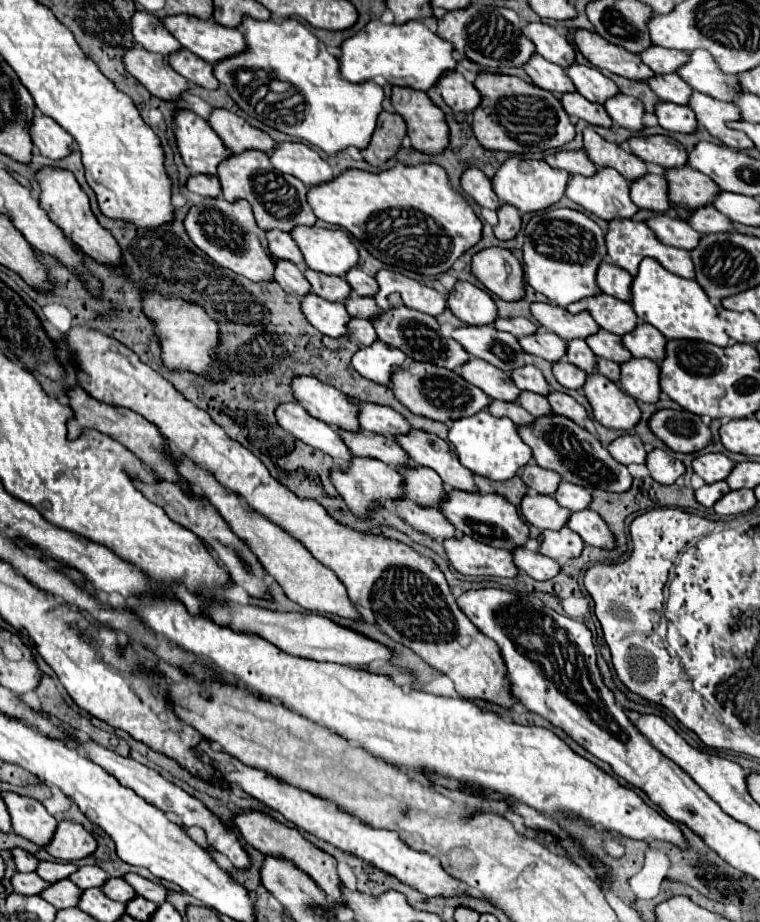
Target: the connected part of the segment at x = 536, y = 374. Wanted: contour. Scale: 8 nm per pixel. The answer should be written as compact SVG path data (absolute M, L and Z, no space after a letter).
M528 363L528 367L518 367L518 371L512 371L510 375L512 375L514 383L520 389L528 389L528 391L534 391L534 393L540 393L540 395L548 395L550 393L550 387L548 387L542 371L536 369L530 363Z

